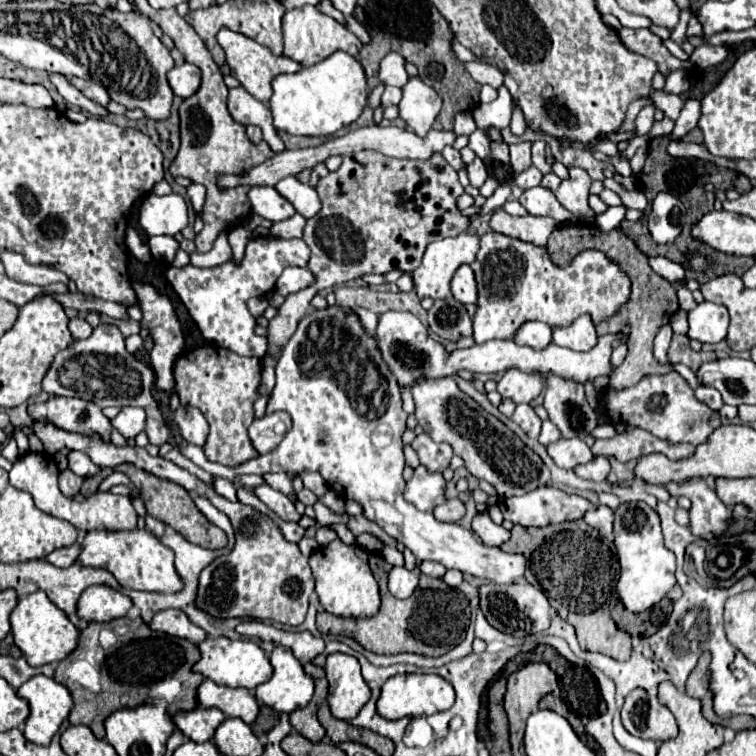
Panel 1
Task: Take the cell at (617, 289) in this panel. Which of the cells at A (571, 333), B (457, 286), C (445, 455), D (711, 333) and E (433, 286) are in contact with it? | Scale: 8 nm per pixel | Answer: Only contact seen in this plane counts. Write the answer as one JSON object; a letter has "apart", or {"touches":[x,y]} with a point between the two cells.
{"A":{"touches":[575,319]},"B":{"touches":[475,282]},"C":"apart","D":"apart","E":{"touches":[477,250]}}

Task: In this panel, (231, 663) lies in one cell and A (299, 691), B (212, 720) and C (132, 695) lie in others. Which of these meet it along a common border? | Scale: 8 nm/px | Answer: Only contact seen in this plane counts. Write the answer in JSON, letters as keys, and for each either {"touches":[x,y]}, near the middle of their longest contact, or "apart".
{"A":{"touches":[271,673]},"B":"apart","C":{"touches":[196,662]}}

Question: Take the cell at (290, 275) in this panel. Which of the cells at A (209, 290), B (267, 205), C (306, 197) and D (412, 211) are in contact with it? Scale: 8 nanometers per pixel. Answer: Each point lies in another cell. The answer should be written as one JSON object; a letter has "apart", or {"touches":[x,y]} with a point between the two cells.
{"A":{"touches":[283,269]},"B":"apart","C":"apart","D":{"touches":[307,285]}}

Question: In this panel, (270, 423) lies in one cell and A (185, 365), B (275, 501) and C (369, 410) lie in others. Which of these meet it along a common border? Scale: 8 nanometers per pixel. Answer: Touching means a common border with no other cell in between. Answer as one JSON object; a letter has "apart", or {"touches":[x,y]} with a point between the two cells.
{"A":{"touches":[249,438]},"B":"apart","C":{"touches":[284,434]}}

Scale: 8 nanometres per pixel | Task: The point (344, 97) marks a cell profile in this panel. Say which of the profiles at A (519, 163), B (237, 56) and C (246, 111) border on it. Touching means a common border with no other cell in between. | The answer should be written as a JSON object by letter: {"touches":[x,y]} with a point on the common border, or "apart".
{"A":"apart","B":{"touches":[276,76]},"C":{"touches":[271,117]}}

